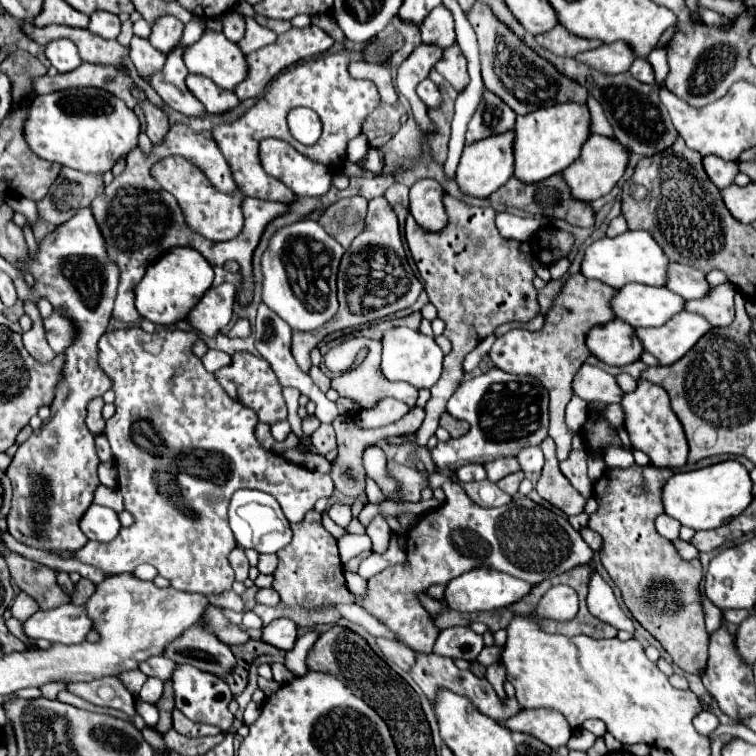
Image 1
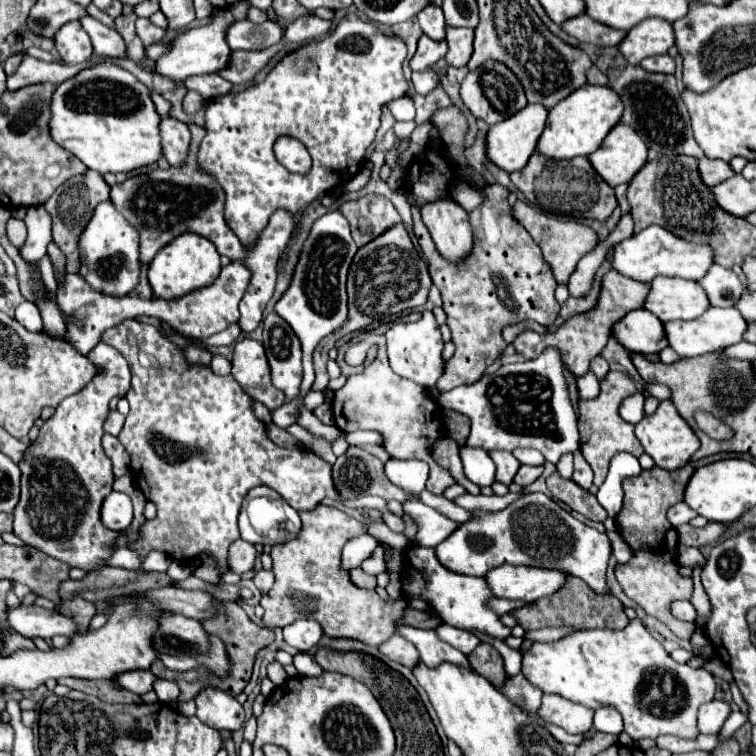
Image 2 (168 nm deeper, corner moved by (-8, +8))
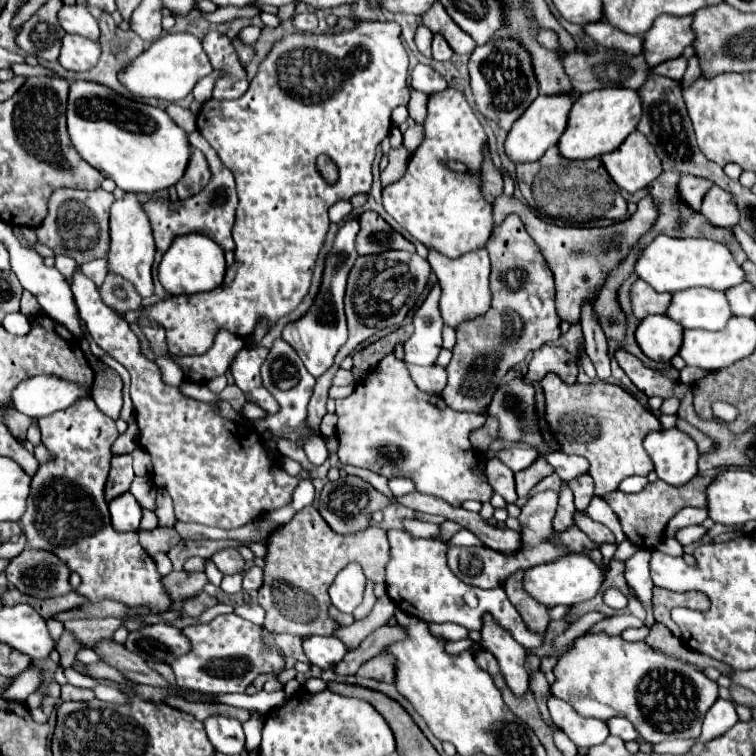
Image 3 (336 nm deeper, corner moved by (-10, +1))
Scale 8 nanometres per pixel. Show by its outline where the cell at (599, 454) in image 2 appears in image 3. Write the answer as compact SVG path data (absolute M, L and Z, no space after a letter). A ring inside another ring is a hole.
M548 374L540 388L546 400L544 418L556 436L560 452L588 458L592 464L592 478L596 482L596 496L602 498L608 492L614 492L628 476L648 476L652 472L652 460L642 442L648 433L662 430L662 426L660 420L628 392L622 392L620 386L608 382L566 384L554 374ZM604 434L610 436L604 438Z

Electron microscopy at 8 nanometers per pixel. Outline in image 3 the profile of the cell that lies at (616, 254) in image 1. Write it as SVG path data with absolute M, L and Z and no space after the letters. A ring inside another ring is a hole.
M658 236L644 248L636 262L636 274L658 292L676 292L694 286L724 292L746 280L744 270L738 266L732 252L724 244L706 238L670 238L670 236Z

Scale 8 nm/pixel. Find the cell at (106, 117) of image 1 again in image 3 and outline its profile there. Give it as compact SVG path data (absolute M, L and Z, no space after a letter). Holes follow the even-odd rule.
M72 82L68 96L68 132L74 148L124 192L154 194L174 186L192 154L188 134L160 108L132 102L94 82Z

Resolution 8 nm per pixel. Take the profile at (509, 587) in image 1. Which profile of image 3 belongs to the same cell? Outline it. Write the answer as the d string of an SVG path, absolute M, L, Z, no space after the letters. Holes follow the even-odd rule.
M566 554L566 556L556 558L554 562L540 564L526 570L524 588L538 602L544 602L546 606L558 606L558 604L574 606L574 604L594 598L600 592L604 578L606 578L606 570L600 564L596 564L592 558L582 556L582 554Z

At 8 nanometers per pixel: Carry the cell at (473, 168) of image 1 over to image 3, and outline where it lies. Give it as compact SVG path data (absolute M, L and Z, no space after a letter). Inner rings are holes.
M576 92L568 94L552 94L552 96L538 96L532 106L514 122L508 138L506 138L506 154L514 162L534 162L538 160L550 146L558 144L560 136L568 124L568 112L576 100Z

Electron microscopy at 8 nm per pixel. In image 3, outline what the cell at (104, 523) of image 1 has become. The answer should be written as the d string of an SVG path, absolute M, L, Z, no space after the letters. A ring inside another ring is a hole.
M128 492L110 502L110 514L112 514L112 526L116 530L120 532L138 530L138 524L142 520L142 506Z

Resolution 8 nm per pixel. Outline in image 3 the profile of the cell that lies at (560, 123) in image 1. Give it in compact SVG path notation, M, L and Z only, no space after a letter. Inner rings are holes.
M602 88L596 92L580 94L574 102L568 118L568 128L562 134L558 148L560 154L568 160L586 160L586 158L600 158L616 150L628 134L632 134L640 122L642 102L638 92L628 88Z

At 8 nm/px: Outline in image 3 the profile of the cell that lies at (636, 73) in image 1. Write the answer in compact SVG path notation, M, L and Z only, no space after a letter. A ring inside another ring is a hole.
M680 56L680 58L672 58L672 60L666 60L658 66L654 66L654 74L668 76L672 80L680 80L686 72L686 66L688 66L688 60L684 56Z

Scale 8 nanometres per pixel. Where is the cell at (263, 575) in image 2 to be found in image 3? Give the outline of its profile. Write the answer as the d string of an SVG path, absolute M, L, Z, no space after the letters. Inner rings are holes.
M256 566L248 568L244 572L244 590L246 592L248 590L258 590L260 586L262 586L262 568L256 568Z

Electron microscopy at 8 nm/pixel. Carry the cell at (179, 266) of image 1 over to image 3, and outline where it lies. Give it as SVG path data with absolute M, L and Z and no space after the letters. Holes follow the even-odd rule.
M196 232L178 236L162 256L162 262L158 266L158 278L168 294L196 294L214 290L224 280L224 274L226 274L224 250L212 238Z

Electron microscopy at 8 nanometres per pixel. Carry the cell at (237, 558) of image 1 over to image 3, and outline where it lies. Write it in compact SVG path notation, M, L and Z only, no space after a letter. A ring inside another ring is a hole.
M224 548L216 554L212 554L210 560L218 566L218 570L222 574L236 574L236 572L244 570L244 560L236 548Z

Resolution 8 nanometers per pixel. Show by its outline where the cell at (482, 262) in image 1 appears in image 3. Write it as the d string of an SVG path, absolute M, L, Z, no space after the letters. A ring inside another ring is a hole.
M512 214L500 226L494 226L486 248L492 260L492 308L488 314L474 322L464 322L456 330L454 356L446 368L448 384L440 394L452 410L476 414L484 414L482 410L488 408L492 394L498 390L500 380L510 368L520 364L528 352L534 352L560 336L560 318L554 308L556 290L552 270L542 258L536 242L524 230L520 218Z

